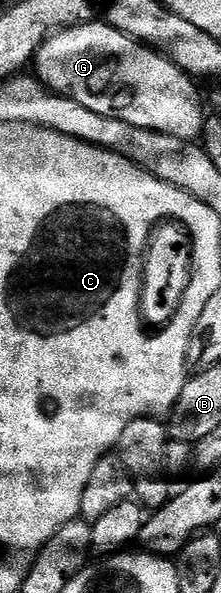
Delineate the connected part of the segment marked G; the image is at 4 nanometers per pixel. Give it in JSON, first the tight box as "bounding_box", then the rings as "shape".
{"bounding_box":[33,20,203,140],"shape":[[[96,20],[83,26],[74,26],[52,34],[44,42],[33,59],[33,70],[38,81],[48,90],[63,94],[66,98],[77,100],[85,108],[97,112],[97,116],[109,116],[113,120],[125,120],[137,128],[156,130],[169,136],[195,140],[203,133],[203,102],[199,99],[196,79],[177,68],[167,58],[162,58],[156,50],[135,41],[128,34],[114,30],[106,21]]]}

